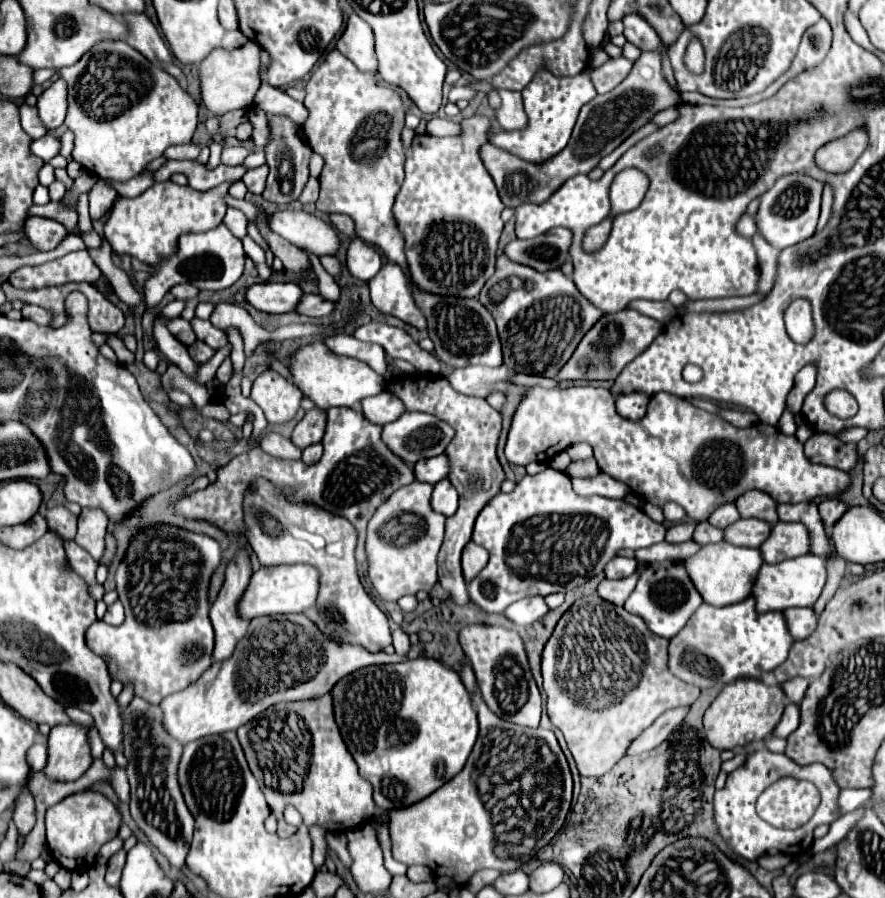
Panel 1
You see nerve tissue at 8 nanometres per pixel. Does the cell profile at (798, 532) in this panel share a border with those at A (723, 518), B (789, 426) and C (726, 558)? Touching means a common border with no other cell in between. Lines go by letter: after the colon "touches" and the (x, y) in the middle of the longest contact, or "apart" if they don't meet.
A: apart
B: apart
C: touches (762, 554)

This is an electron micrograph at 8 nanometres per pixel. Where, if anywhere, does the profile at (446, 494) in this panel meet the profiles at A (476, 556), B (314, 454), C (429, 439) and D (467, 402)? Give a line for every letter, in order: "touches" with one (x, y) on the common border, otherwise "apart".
A: apart
B: apart
C: apart
D: touches (458, 497)

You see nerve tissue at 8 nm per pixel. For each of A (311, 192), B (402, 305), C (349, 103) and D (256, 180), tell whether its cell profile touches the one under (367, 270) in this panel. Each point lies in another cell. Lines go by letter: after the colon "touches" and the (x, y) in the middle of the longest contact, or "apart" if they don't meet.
A: apart
B: touches (376, 274)
C: touches (367, 242)
D: apart

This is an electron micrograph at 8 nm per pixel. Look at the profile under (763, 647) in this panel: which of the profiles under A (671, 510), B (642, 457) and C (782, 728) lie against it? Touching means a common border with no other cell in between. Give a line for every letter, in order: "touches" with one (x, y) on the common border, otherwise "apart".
A: apart
B: apart
C: apart

